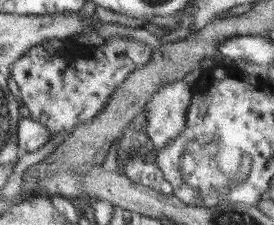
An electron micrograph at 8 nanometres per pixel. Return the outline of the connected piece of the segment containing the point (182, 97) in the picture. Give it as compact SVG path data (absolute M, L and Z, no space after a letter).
M182 79L163 84L145 107L146 133L156 149L171 143L187 127L186 114L194 97L193 85Z

